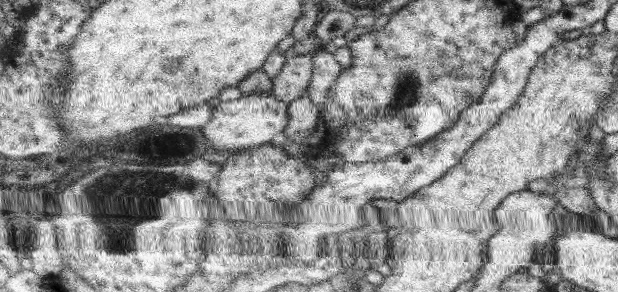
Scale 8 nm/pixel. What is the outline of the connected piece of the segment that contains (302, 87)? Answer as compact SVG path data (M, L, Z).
M315 51L286 60L281 71L274 77L272 93L279 101L295 102L295 99L308 93L313 77L313 58Z

